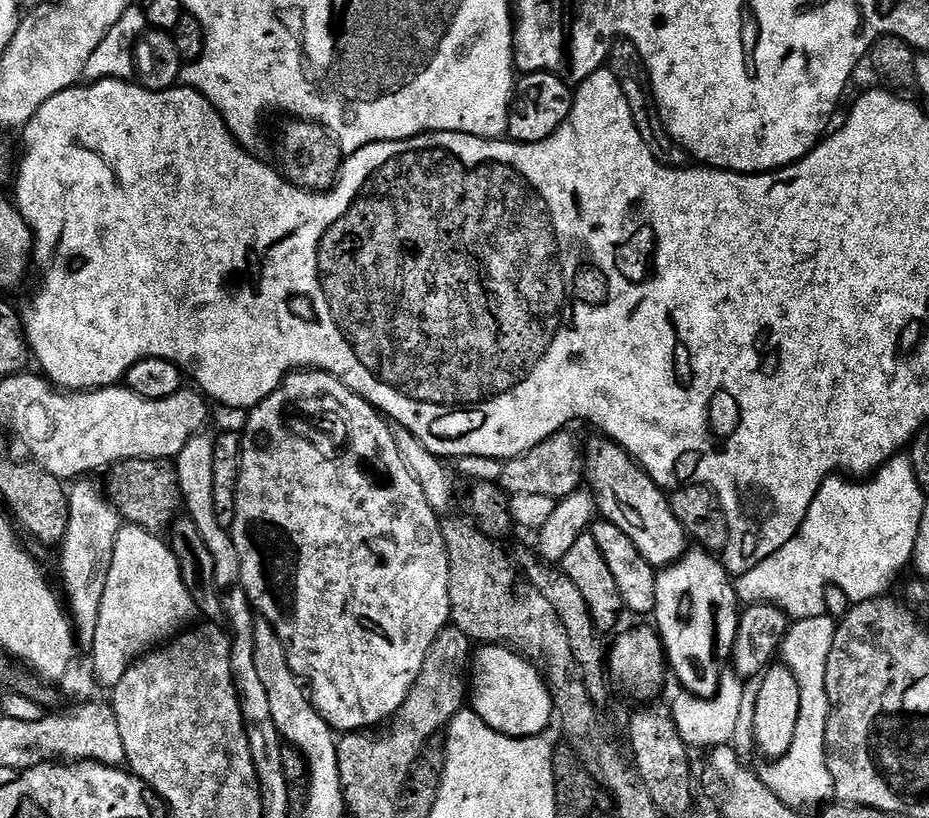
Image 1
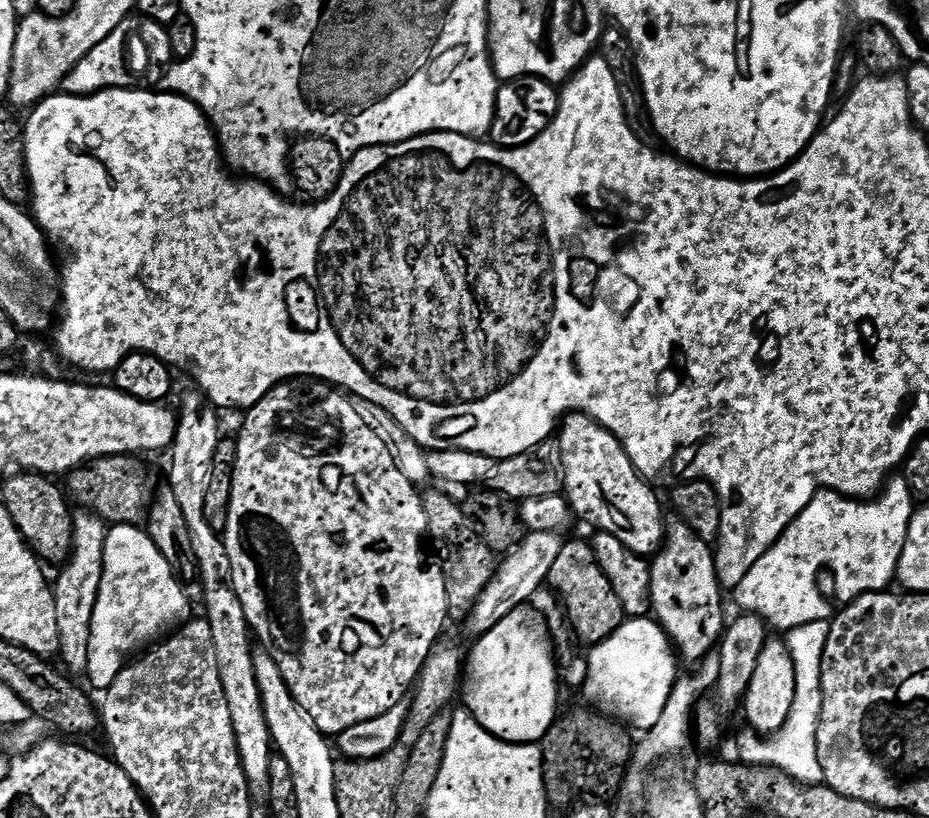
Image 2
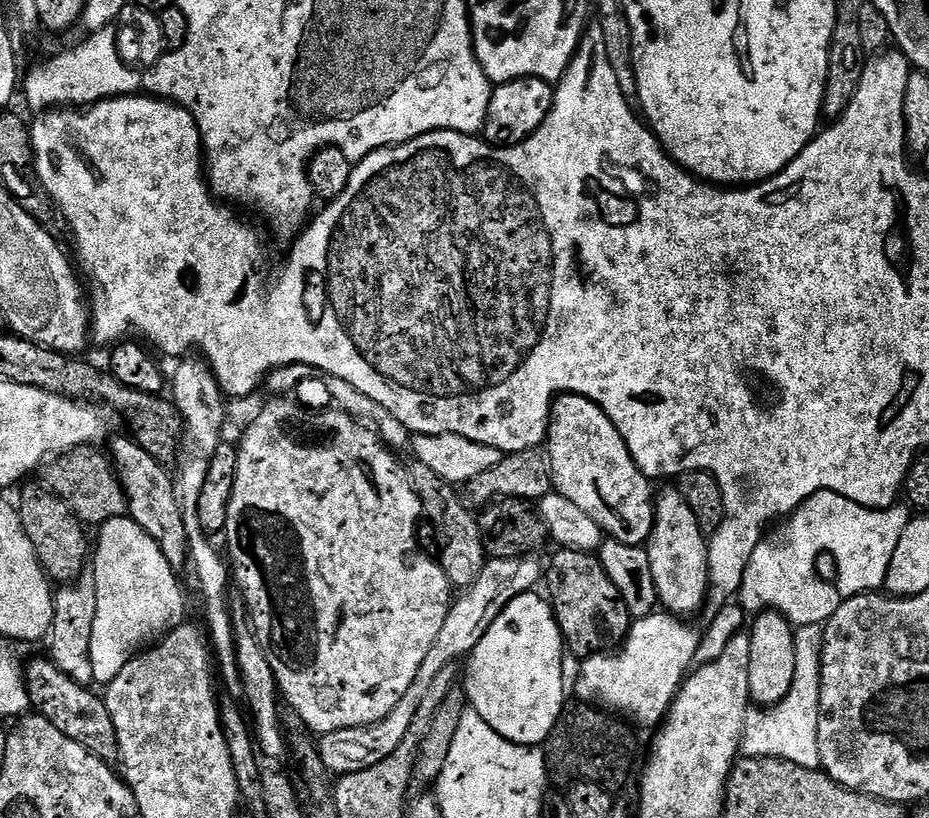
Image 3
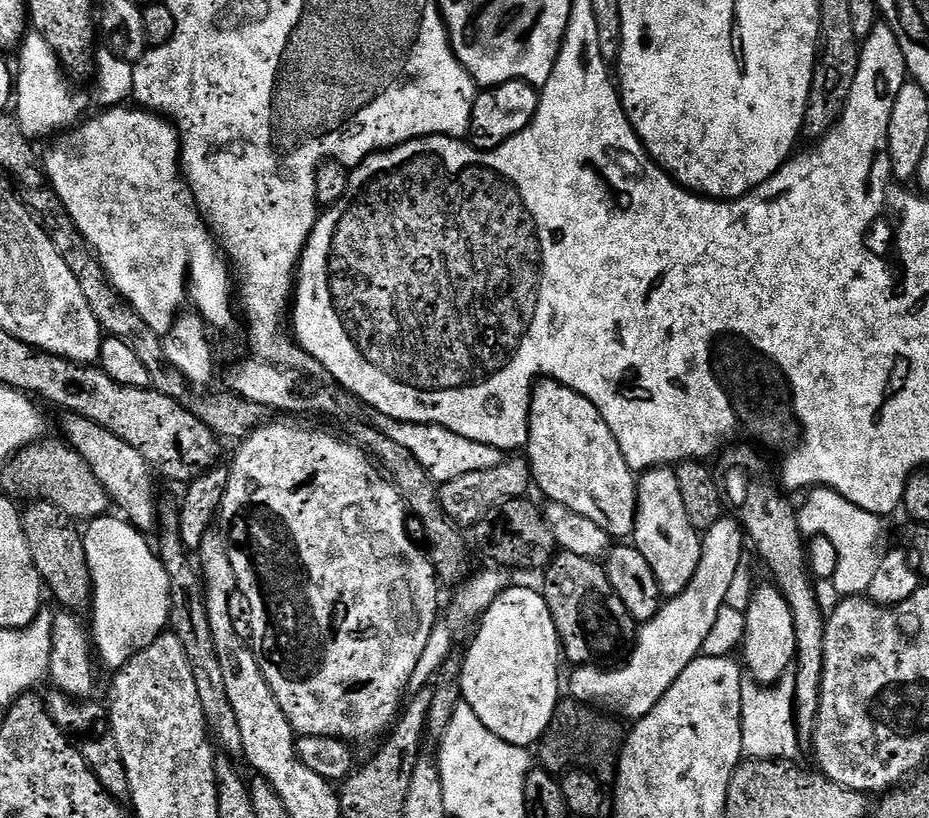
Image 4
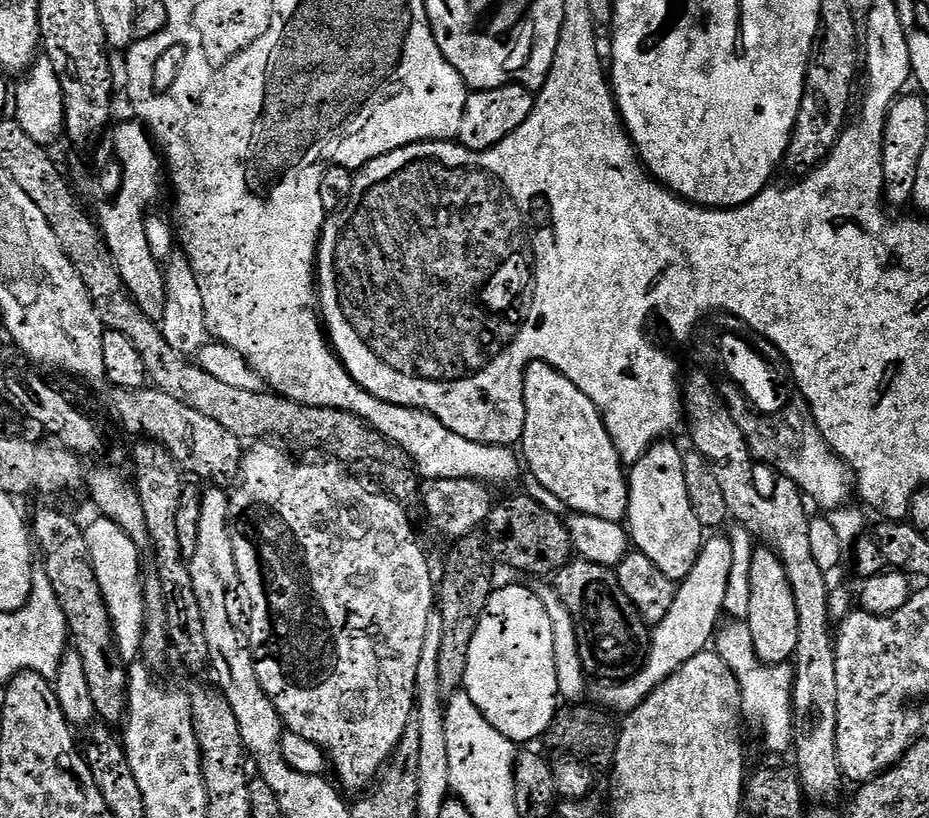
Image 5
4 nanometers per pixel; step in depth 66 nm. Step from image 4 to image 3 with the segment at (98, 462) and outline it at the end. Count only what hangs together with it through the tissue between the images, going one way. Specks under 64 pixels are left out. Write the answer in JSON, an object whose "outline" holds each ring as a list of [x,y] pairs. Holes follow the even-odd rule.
{"outline":[[[120,436],[116,441],[113,439],[111,459],[114,461],[116,476],[120,485],[124,487],[124,493],[128,499],[128,516],[150,538],[158,542],[162,554],[166,554],[166,562],[177,570],[187,569],[190,561],[188,558],[188,531],[184,514],[180,510],[180,501],[176,491],[173,477],[168,477],[168,472],[163,463],[151,456],[144,447],[136,443],[135,439]]]}

